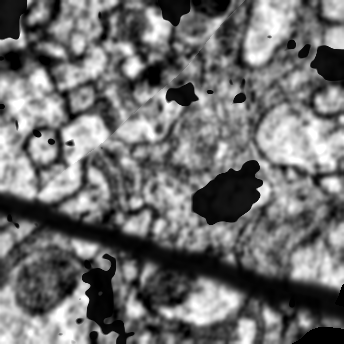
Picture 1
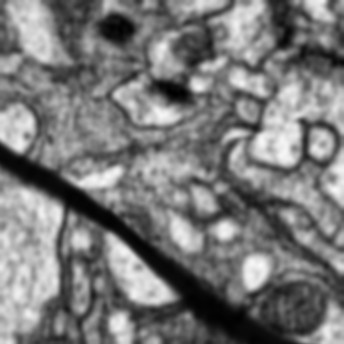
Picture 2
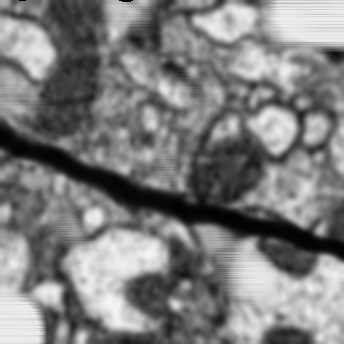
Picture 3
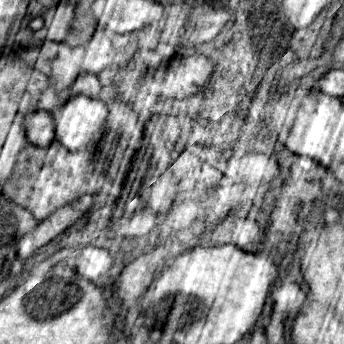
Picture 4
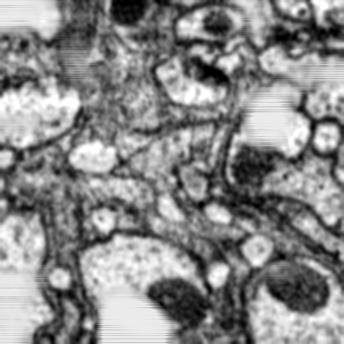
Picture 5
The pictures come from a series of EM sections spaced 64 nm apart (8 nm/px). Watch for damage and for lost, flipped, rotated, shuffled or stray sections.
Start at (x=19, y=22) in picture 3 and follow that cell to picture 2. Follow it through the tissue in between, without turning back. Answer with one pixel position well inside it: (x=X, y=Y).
(x=29, y=22)

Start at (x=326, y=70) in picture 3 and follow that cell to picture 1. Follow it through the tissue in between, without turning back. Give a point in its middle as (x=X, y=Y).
(x=92, y=63)

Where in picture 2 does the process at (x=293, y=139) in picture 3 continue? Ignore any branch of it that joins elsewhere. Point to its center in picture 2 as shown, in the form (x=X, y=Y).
(x=279, y=139)

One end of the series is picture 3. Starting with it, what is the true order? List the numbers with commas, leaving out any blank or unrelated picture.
3, 4, 5, 1, 2

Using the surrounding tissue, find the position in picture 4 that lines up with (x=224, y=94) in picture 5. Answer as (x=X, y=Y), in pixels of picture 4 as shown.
(x=144, y=87)

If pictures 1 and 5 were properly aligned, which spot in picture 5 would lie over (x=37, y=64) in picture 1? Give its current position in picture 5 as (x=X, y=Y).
(x=330, y=55)

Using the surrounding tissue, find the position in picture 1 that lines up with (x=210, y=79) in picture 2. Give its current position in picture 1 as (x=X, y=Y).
(x=118, y=62)

